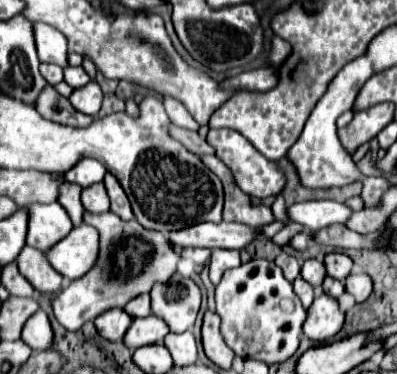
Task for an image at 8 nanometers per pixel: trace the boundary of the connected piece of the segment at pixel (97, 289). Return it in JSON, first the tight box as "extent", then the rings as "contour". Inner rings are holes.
{"extent":[52,212,180,330],"contour":[[[114,212],[84,214],[84,222],[100,232],[100,252],[94,266],[52,298],[56,320],[66,330],[80,330],[88,320],[98,318],[110,308],[124,308],[132,298],[148,294],[156,282],[168,282],[176,272],[180,254],[158,230],[146,230],[136,220],[124,222]]]}

